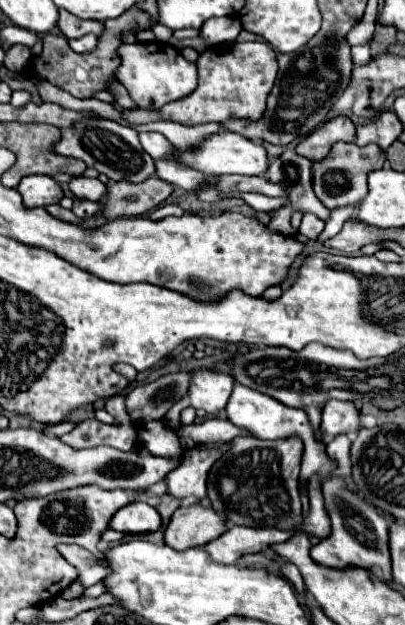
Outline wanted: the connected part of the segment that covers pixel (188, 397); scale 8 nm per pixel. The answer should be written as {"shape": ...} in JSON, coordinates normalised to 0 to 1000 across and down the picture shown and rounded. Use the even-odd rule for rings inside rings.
{"shape":[[[523,594],[484,597],[469,613],[469,626],[454,632],[444,645],[425,648],[425,658],[415,658],[410,664],[415,682],[425,688],[440,683],[444,658],[464,648],[479,654],[504,654],[519,664],[533,664],[543,654],[558,651],[573,622],[578,622],[578,606],[553,597],[523,597]]]}

